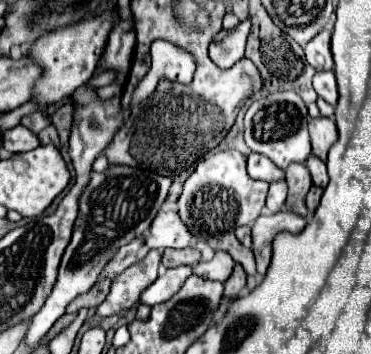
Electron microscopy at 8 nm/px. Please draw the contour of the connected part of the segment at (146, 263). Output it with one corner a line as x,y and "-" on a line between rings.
149,250
139,264
133,264
129,270
115,276
107,298
97,306
97,316
113,316
133,308
139,302
141,292
155,282
159,262
161,250

